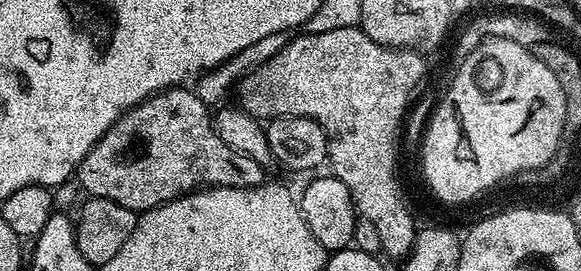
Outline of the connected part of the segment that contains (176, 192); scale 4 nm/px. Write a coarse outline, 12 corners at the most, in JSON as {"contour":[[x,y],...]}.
{"contour":[[192,90],[123,112],[75,179],[143,214],[181,194],[256,188]]}

